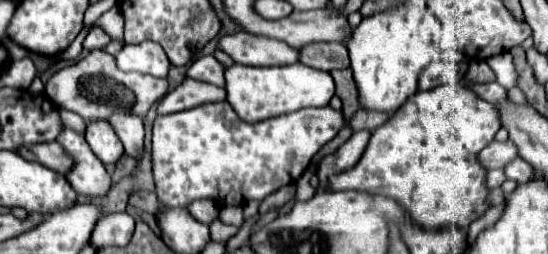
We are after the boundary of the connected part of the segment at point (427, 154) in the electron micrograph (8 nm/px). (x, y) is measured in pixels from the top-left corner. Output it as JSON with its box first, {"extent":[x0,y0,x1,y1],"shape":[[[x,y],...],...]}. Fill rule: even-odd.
{"extent":[328,84,500,230],"shape":[[[444,84],[426,92],[420,90],[410,96],[386,124],[372,132],[368,148],[356,166],[342,174],[334,174],[328,180],[328,192],[360,190],[392,198],[406,210],[408,220],[414,226],[426,230],[440,230],[442,226],[468,228],[470,222],[478,220],[488,210],[490,190],[486,186],[486,170],[478,160],[478,152],[494,140],[500,126],[498,108],[484,102],[474,90],[462,84]]]}

